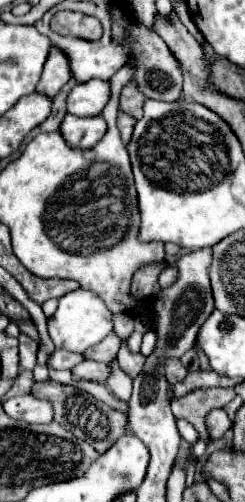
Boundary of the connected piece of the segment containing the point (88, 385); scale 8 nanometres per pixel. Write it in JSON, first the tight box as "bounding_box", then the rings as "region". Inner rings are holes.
{"bounding_box":[72,382,129,414],"region":[[[74,382],[72,383],[77,389],[80,389],[82,391],[86,391],[87,393],[90,393],[93,397],[96,399],[103,401],[108,406],[110,406],[113,409],[117,409],[122,411],[125,414],[128,414],[129,407],[127,403],[124,403],[114,397],[111,393],[109,393],[109,389],[96,382]]]}

